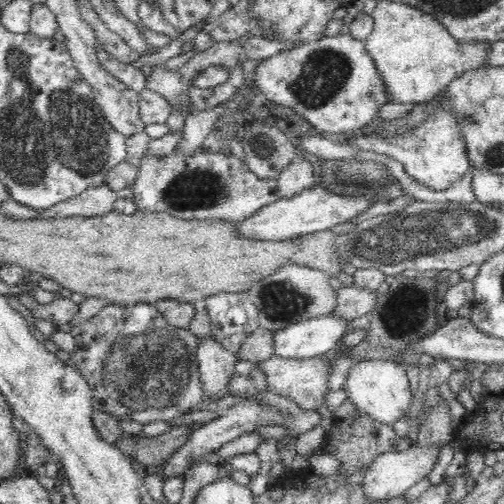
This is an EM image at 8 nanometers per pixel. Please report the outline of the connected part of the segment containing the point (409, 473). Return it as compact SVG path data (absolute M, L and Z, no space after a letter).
M412 444L403 451L390 451L380 454L364 470L362 488L370 499L387 499L404 494L408 488L416 486L422 478L430 476L436 464L440 460L440 452L444 445L420 446Z

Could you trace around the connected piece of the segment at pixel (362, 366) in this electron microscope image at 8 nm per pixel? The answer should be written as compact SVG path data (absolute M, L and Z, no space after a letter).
M373 359L354 364L347 373L343 388L345 388L347 396L352 400L356 410L388 427L394 426L396 422L400 422L402 418L408 416L415 394L410 386L408 372L404 370L403 365L391 361L374 361Z

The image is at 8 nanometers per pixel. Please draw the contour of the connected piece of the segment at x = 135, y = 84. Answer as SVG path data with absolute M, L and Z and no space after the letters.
M97 42L95 44L95 55L98 62L104 67L111 76L121 80L121 82L136 93L142 92L146 88L146 79L148 78L148 71L138 70L134 68L131 63L119 61L108 52L104 44Z

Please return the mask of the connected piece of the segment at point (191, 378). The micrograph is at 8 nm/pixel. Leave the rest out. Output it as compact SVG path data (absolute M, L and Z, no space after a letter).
M110 302L96 317L88 321L87 330L77 343L77 352L67 363L77 370L91 388L93 408L108 413L119 421L164 422L200 410L205 399L198 363L199 338L186 327L172 326L155 305Z

